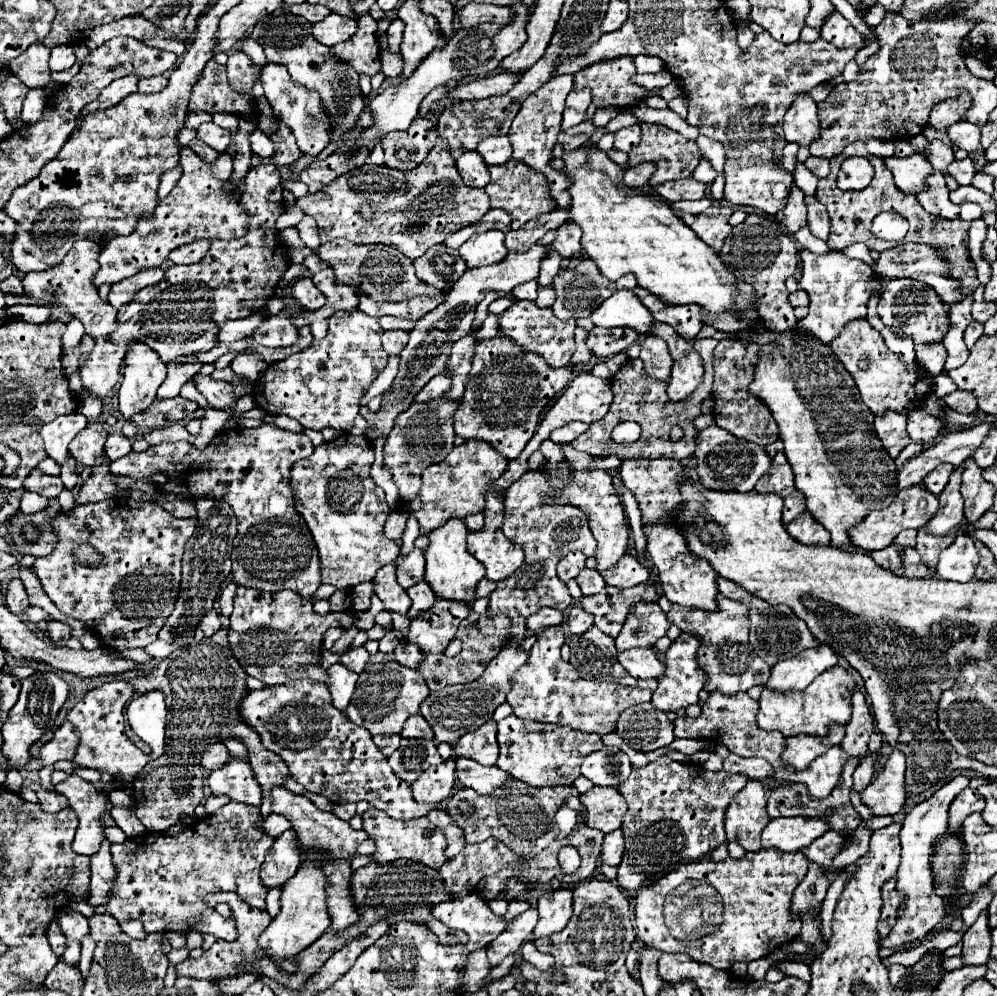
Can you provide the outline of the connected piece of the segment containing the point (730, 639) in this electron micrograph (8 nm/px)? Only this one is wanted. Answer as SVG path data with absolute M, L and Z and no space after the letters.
M717 595L717 611L703 611L695 607L673 605L667 613L667 619L675 623L681 631L697 637L701 647L697 651L697 663L707 673L705 691L721 691L725 695L733 695L737 691L747 691L753 685L765 685L771 669L769 665L753 651L749 643L749 609L731 601L725 595Z

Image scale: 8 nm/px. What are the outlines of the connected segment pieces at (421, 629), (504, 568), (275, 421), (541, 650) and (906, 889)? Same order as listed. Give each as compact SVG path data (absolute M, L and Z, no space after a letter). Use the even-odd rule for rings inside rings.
M437 599L437 603L421 615L421 619L411 621L409 643L417 643L425 655L443 653L445 647L453 641L459 623L467 617L469 607L463 603L453 603L445 599Z
M489 489L485 507L485 529L467 535L467 551L485 565L485 577L491 581L503 581L511 577L523 565L523 551L515 543L509 543L501 531L503 523L503 495L495 495Z
M265 415L263 417L263 423L269 423L269 425L275 425L275 427L281 427L285 431L295 431L295 433L303 433L303 425L287 415Z
M561 627L543 629L529 651L527 663L513 673L511 691L507 693L507 703L513 707L513 713L517 717L539 723L571 725L573 729L579 731L607 735L615 731L615 723L625 709L639 705L643 701L651 701L653 695L651 689L581 679L577 675L577 669L561 659L559 649L563 641L565 637Z
M955 777L953 781L949 781L947 785L943 785L931 799L915 805L911 809L911 813L905 817L903 821L903 829L901 829L901 865L897 871L897 891L901 891L907 897L907 907L901 915L901 919L897 919L893 931L881 939L881 947L891 947L897 949L907 941L915 941L925 937L937 923L941 923L949 911L953 909L963 909L971 903L975 893L967 893L963 889L957 891L955 899L945 899L935 895L933 891L933 877L931 877L931 855L933 855L933 847L935 841L939 837L943 837L947 833L947 811L949 805L953 803L953 799L957 797L957 793L961 793L965 787L969 785L967 777Z

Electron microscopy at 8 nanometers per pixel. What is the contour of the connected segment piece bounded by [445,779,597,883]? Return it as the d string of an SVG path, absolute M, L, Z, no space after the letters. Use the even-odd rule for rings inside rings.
M515 781L513 787L503 785L491 795L479 795L473 789L461 789L451 799L445 801L445 811L459 823L459 827L465 831L467 843L479 843L489 837L501 839L511 851L515 851L519 857L533 863L533 871L527 875L527 881L531 883L547 883L553 877L557 877L561 883L579 883L585 881L597 865L595 853L581 853L581 867L573 875L565 875L557 863L557 853L565 845L577 845L573 839L575 835L591 835L593 831L585 827L585 831L579 829L559 829L555 823L555 807L583 807L579 803L579 791L571 787L531 787L527 783ZM459 801L467 801L473 807L471 817L459 815Z

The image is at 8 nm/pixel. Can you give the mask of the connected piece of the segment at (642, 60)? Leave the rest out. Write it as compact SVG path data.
M637 55L633 61L635 61L635 69L637 69L639 73L659 73L659 71L663 69L661 59L657 59L657 57Z

